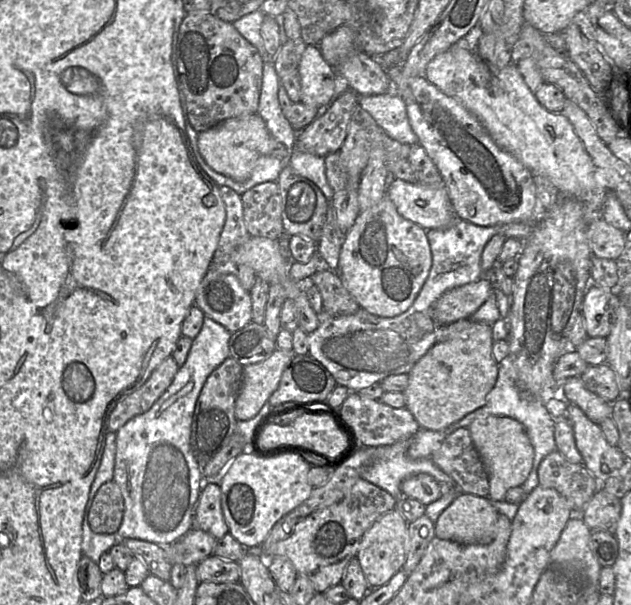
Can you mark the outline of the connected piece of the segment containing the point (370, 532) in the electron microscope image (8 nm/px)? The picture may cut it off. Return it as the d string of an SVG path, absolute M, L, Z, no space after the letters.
M394 509L380 516L362 536L356 557L370 589L386 584L402 569L407 557L407 527L408 522Z

